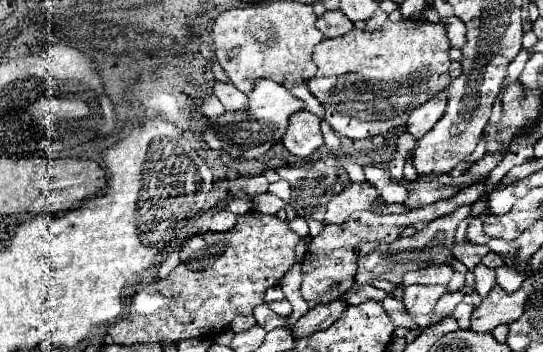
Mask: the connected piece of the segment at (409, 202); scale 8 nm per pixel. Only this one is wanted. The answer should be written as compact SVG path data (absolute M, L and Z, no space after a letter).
M482 174L482 176L476 176L476 178L460 176L460 178L446 180L446 182L422 182L414 190L408 192L408 198L402 202L402 206L408 208L408 210L416 210L416 208L422 208L426 204L434 204L438 200L454 198L462 188L478 184L478 182L486 182L488 176L490 174Z

